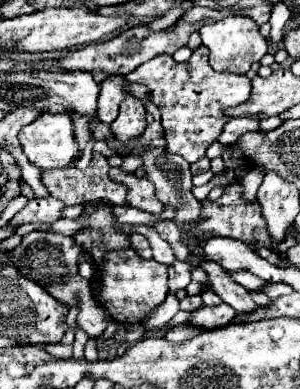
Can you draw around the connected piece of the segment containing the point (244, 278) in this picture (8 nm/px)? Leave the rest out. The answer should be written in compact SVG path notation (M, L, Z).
M239 271L235 273L231 273L231 277L233 280L243 286L248 291L250 290L261 290L270 283L266 282L265 280L251 274L247 271Z

